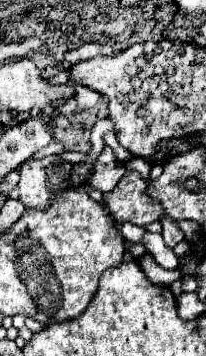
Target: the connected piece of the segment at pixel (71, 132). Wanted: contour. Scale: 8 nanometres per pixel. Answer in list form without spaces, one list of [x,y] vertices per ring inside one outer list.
[[[68,127],[68,129],[52,128],[54,139],[62,141],[68,151],[80,151],[80,153],[90,153],[92,143],[90,143],[90,131],[84,127]]]

